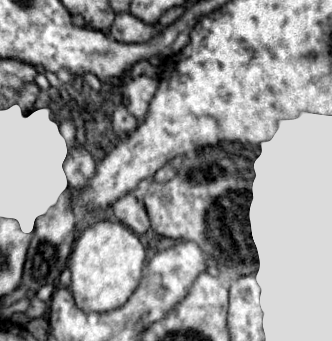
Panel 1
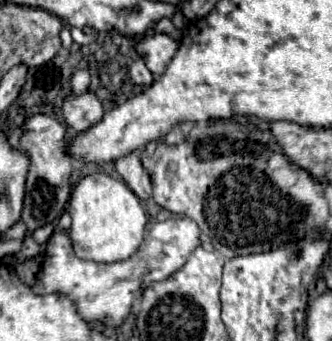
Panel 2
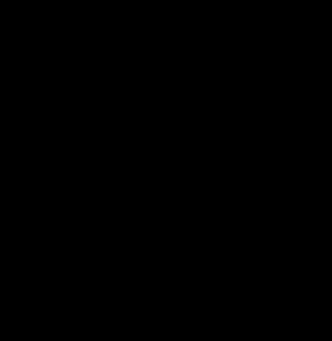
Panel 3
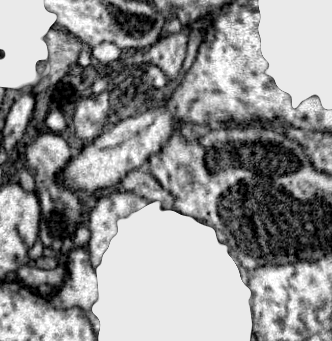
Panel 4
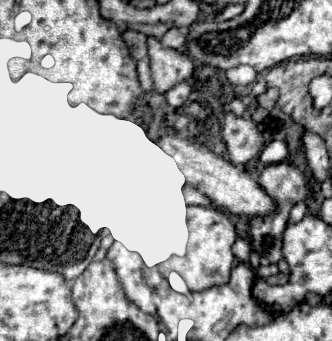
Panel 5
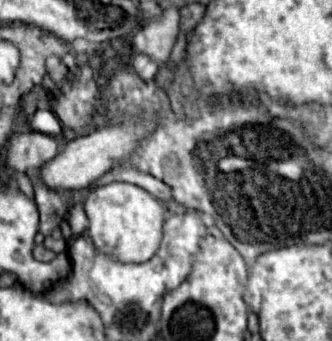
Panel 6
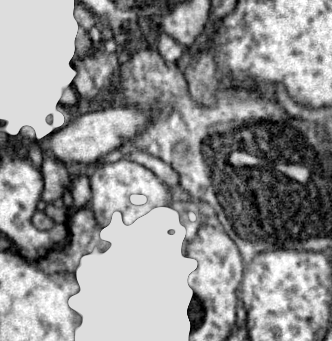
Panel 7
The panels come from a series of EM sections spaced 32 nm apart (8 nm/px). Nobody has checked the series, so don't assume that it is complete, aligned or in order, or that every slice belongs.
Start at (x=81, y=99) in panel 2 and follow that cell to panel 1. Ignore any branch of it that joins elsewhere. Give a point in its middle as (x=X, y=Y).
(x=77, y=169)

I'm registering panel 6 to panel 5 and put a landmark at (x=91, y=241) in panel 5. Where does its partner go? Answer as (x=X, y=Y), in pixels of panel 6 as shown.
(x=229, y=219)

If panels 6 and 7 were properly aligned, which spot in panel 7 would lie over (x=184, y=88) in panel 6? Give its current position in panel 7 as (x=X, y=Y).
(x=204, y=76)

